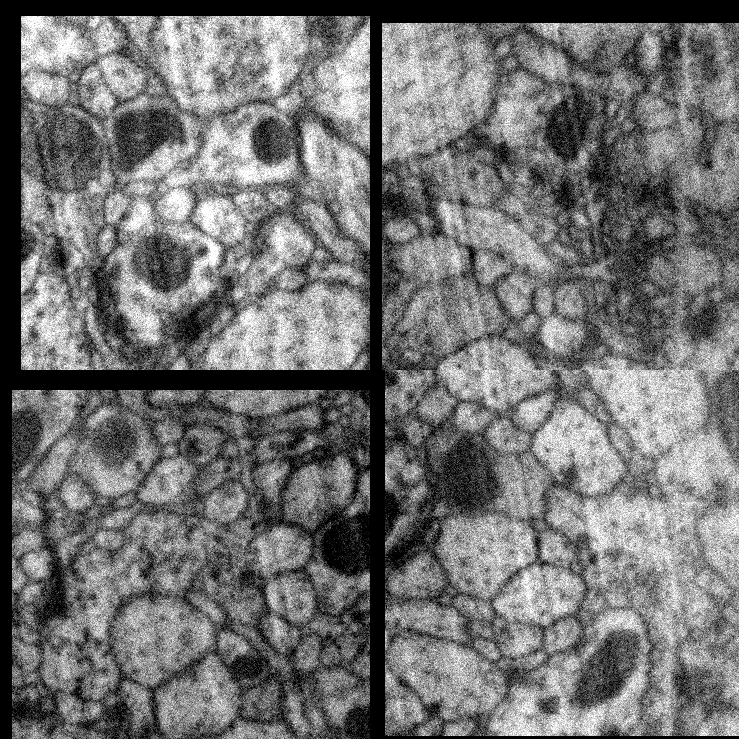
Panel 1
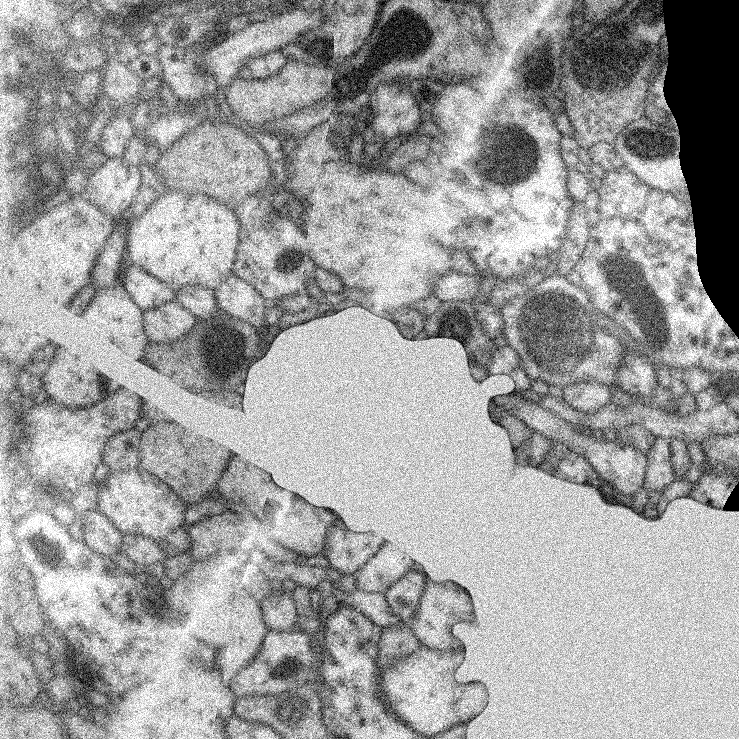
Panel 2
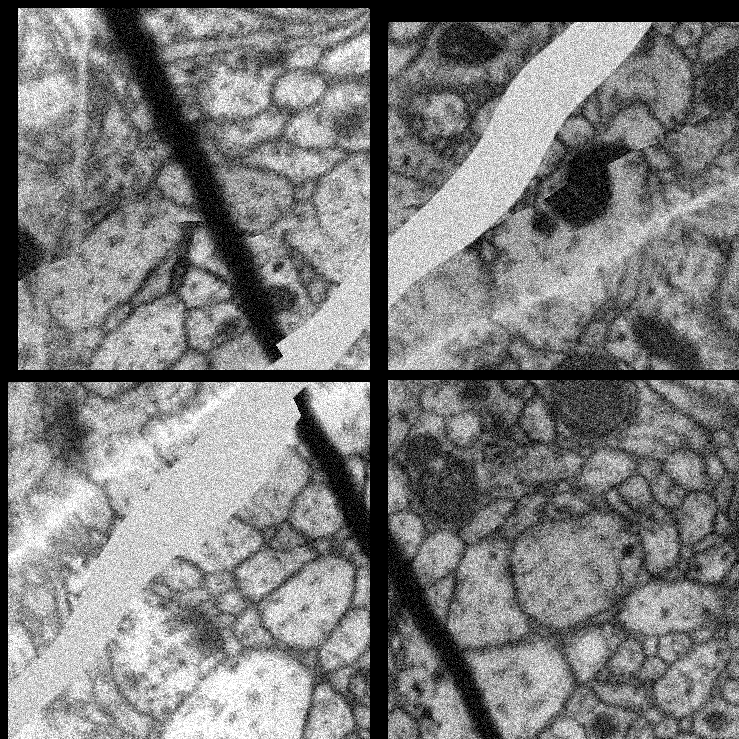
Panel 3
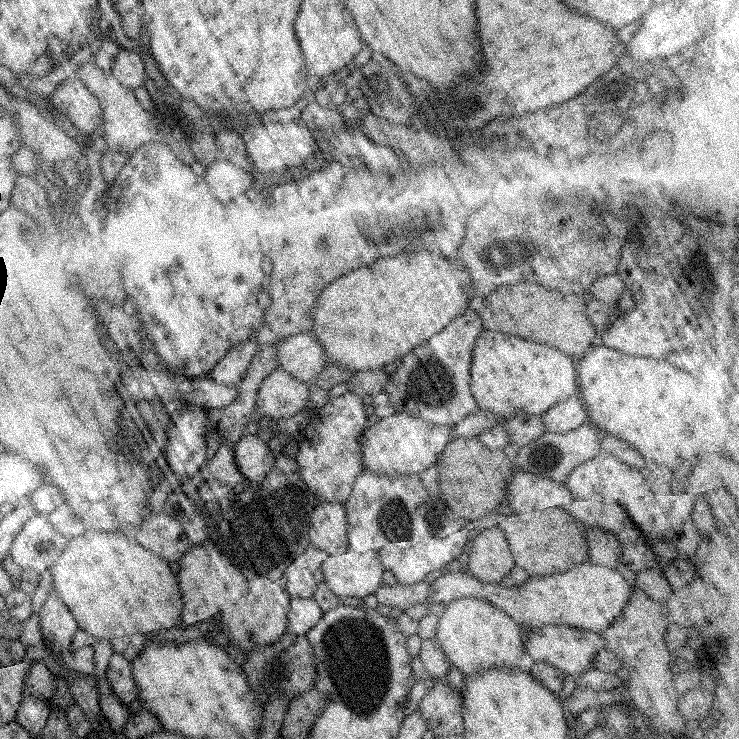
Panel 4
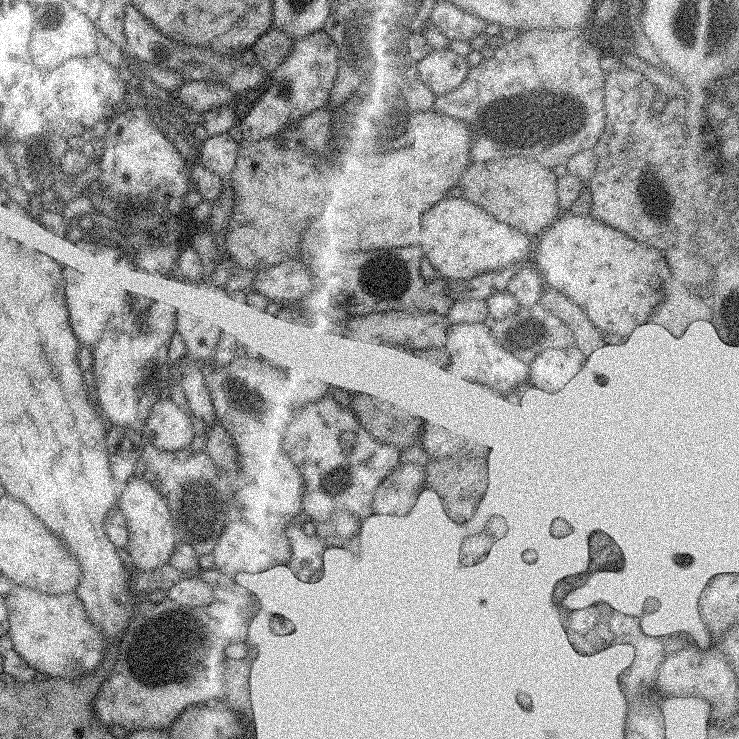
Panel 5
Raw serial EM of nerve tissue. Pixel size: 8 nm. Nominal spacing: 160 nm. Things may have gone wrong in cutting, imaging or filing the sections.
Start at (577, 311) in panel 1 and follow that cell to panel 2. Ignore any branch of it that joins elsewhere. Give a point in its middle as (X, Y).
(114, 139)

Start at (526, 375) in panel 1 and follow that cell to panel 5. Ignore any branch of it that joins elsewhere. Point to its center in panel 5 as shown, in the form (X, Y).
(463, 243)

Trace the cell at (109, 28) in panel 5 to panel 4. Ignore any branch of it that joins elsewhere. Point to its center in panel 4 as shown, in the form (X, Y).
(128, 69)

